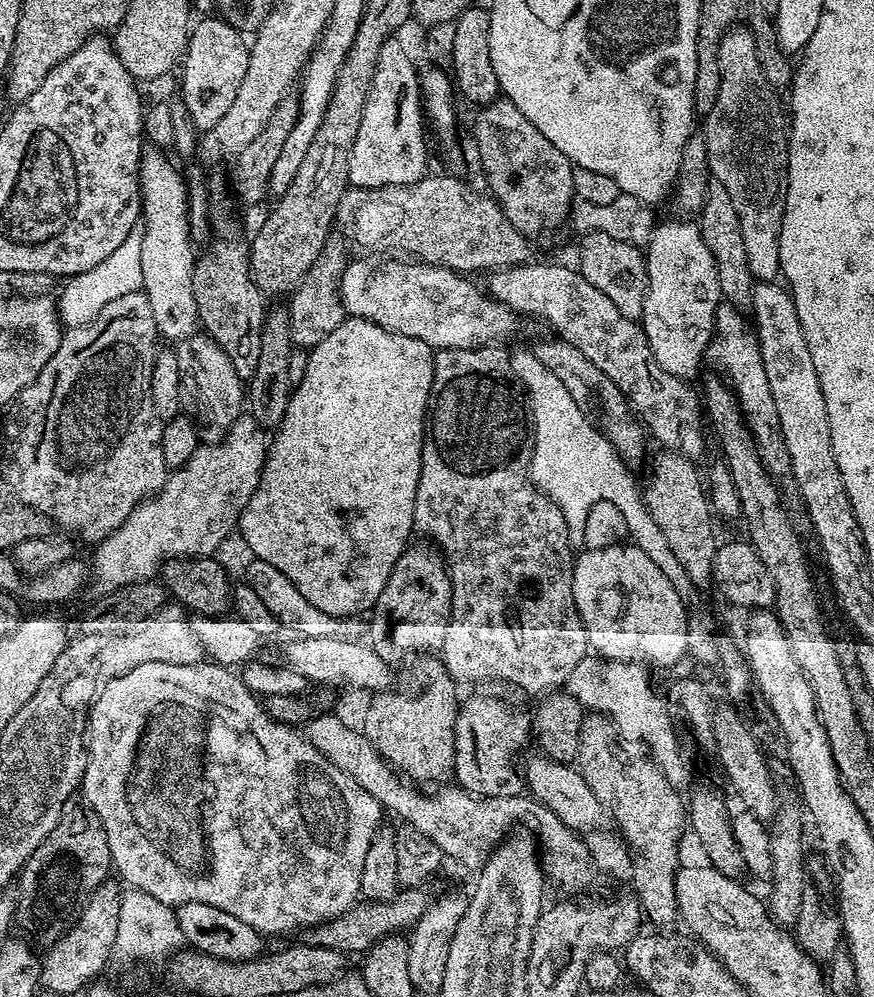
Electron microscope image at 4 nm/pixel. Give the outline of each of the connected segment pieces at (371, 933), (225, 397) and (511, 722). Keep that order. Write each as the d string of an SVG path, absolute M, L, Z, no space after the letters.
M427 887L405 888L396 893L393 900L377 902L357 902L345 910L338 918L325 920L324 923L309 928L306 932L307 943L319 948L329 948L335 952L363 954L373 948L382 938L407 933L422 918L430 906Z
M207 334L186 337L175 345L174 351L178 358L178 378L183 407L190 413L205 441L223 440L245 407L245 381L234 370L230 358L226 358L222 346L218 346L218 342L211 340Z
M472 696L468 701L459 705L456 713L456 728L454 729L454 780L467 792L486 798L506 798L518 796L525 791L525 781L521 773L516 770L516 755L530 744L532 736L532 722L529 713L520 708L511 708L492 696Z

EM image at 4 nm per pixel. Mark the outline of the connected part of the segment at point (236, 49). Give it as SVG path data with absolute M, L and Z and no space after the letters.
M200 18L191 25L188 51L185 52L182 61L182 99L186 110L190 110L190 118L198 130L207 130L222 122L222 114L230 110L230 102L234 102L238 95L238 86L242 86L242 77L246 75L248 65L249 45L245 37L237 29L231 28L223 18L208 19L212 18Z

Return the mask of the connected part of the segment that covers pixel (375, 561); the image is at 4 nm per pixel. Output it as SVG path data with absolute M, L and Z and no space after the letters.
M357 316L345 318L340 323L338 330L334 330L334 334L329 334L327 338L322 338L322 342L318 342L318 346L308 352L308 361L306 362L306 374L302 378L302 382L295 385L292 389L292 397L288 399L286 406L286 414L282 418L280 427L275 429L274 435L271 437L268 446L268 457L264 459L264 469L260 475L258 486L254 490L254 494L250 498L250 502L246 502L246 506L240 511L240 522L238 525L238 536L244 539L246 547L252 551L251 555L262 562L270 562L270 566L282 570L282 574L286 574L286 578L290 578L290 582L294 582L294 586L298 586L298 591L302 594L302 598L306 598L306 602L311 602L314 606L318 606L318 610L322 610L322 614L330 614L331 616L339 616L341 618L356 618L361 614L367 613L378 602L378 594L382 594L382 586L386 586L386 582L390 578L390 574L394 570L394 562L398 562L398 558L409 547L410 541L414 536L412 523L414 522L414 498L418 490L418 478L420 477L420 463L422 462L422 446L424 445L424 430L428 418L428 399L430 398L430 390L432 389L432 358L434 350L426 342L422 342L418 338L406 338L397 332L386 330L382 326L378 326L369 320L363 320Z

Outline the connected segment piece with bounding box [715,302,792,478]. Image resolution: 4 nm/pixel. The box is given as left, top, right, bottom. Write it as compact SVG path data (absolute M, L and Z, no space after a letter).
M721 302L716 311L715 335L718 337L715 348L717 347L716 360L721 368L719 371L726 377L727 383L736 394L744 420L748 424L748 429L752 431L753 438L756 439L762 462L768 467L768 473L772 477L787 477L792 470L792 459L780 433L778 410L774 410L774 394L770 394L770 382L766 382L766 366L762 362L755 327L741 309L735 308L730 303Z

